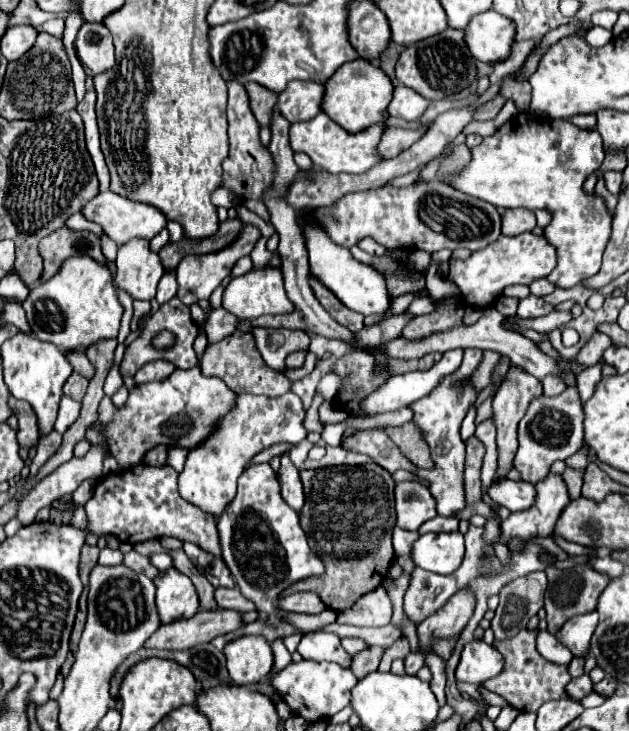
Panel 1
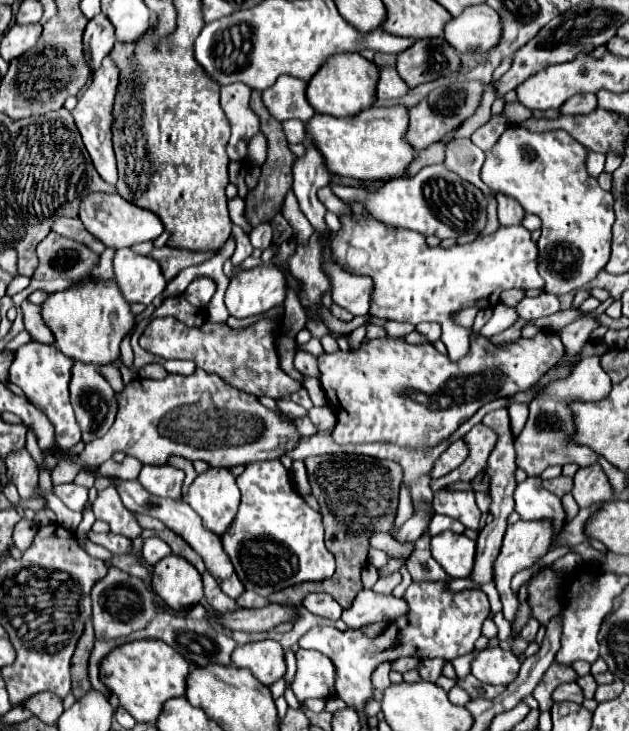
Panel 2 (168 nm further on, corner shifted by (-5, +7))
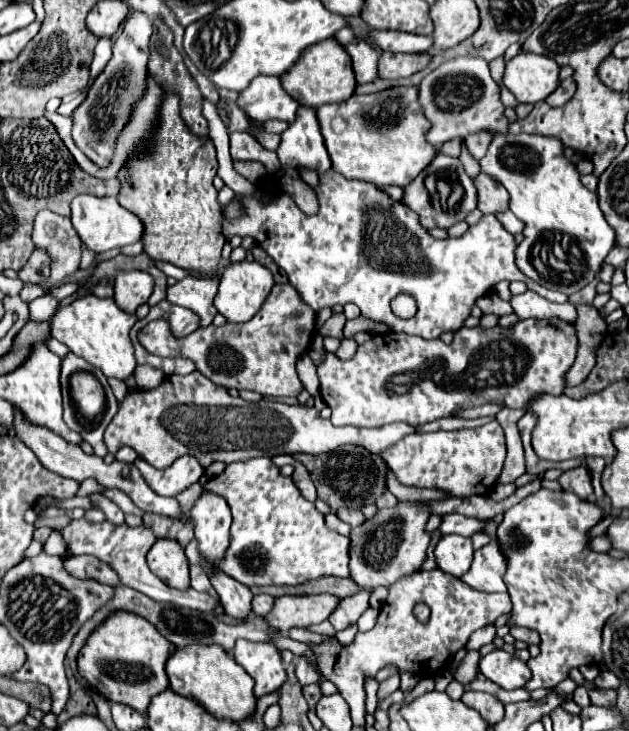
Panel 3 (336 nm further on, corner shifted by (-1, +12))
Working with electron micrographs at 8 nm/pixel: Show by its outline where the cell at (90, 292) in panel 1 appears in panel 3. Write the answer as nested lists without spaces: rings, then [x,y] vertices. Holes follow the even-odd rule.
[[[95,294],[81,296],[73,300],[65,308],[57,308],[57,312],[51,316],[51,336],[63,342],[75,356],[81,356],[95,368],[99,368],[105,376],[115,376],[119,380],[125,380],[135,370],[135,358],[133,358],[133,346],[129,340],[129,330],[135,324],[137,316],[123,312],[113,298],[99,298]]]

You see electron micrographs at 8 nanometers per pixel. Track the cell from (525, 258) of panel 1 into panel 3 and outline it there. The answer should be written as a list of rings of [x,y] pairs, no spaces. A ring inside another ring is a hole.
[[[333,170],[329,174],[321,174],[319,178],[321,184],[315,192],[321,208],[315,216],[303,216],[295,202],[285,192],[279,192],[277,200],[271,204],[261,204],[255,198],[245,198],[245,214],[237,220],[223,220],[223,234],[227,238],[235,234],[255,238],[257,244],[287,272],[289,284],[299,292],[301,300],[315,312],[335,304],[343,306],[345,302],[353,302],[359,306],[361,316],[371,318],[375,322],[385,322],[393,332],[415,334],[421,338],[439,338],[443,332],[457,332],[459,328],[463,328],[465,320],[471,316],[475,300],[491,292],[501,280],[521,280],[527,284],[529,290],[553,302],[567,300],[565,294],[537,284],[517,268],[515,236],[509,234],[495,216],[483,216],[479,224],[471,226],[459,238],[437,240],[429,236],[425,228],[421,228],[413,210],[405,208],[401,202],[387,198],[377,186],[361,180],[349,180]],[[399,294],[409,294],[415,298],[415,316],[403,320],[391,312],[389,304]]]

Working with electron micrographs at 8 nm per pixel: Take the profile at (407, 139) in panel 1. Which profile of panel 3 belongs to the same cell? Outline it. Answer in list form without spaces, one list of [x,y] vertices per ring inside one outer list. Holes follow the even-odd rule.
[[[455,58],[427,74],[419,84],[419,104],[431,122],[425,140],[433,146],[451,138],[465,138],[479,130],[489,130],[491,134],[507,132],[509,126],[503,114],[505,106],[499,100],[499,84],[491,78],[487,62],[481,58]]]

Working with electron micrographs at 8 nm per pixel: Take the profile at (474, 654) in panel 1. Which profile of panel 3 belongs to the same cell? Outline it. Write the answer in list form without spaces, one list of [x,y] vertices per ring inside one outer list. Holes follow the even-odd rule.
[[[493,650],[479,662],[479,672],[505,690],[523,688],[529,680],[529,666],[505,650]]]

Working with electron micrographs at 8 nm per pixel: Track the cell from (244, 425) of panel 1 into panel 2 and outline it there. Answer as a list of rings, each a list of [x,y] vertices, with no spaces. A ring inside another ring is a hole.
[[[211,467],[207,473],[201,473],[193,481],[189,487],[187,503],[201,517],[203,525],[221,537],[237,515],[239,497],[241,493],[229,469]]]

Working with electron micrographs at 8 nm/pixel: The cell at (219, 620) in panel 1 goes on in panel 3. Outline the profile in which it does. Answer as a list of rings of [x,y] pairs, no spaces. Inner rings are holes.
[[[317,594],[317,596],[279,596],[273,602],[269,614],[263,620],[281,632],[287,632],[293,626],[307,628],[311,624],[319,624],[327,620],[329,612],[337,606],[335,596],[331,594]]]

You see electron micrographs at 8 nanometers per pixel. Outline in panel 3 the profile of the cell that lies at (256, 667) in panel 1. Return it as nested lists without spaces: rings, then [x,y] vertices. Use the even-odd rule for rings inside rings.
[[[237,640],[233,658],[253,676],[257,696],[273,692],[285,682],[287,674],[281,664],[281,654],[271,642]]]

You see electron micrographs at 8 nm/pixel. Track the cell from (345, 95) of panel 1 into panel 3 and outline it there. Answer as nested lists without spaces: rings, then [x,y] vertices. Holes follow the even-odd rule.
[[[323,40],[321,44],[313,44],[301,54],[301,60],[281,76],[287,92],[301,104],[309,108],[319,108],[323,104],[339,104],[355,94],[355,74],[351,68],[351,56],[337,40]]]

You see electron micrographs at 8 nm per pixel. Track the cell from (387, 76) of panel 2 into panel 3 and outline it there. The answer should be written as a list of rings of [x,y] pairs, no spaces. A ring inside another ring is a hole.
[[[355,40],[353,44],[345,46],[345,50],[353,60],[357,84],[371,84],[379,80],[379,52],[367,40]]]

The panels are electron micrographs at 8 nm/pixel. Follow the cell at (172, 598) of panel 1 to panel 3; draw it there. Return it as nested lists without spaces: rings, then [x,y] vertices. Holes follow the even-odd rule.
[[[157,540],[147,552],[147,564],[167,586],[177,590],[189,588],[189,562],[183,548],[175,540]]]

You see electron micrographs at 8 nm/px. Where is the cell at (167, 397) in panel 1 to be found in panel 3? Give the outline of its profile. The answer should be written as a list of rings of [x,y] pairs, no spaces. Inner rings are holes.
[[[199,370],[187,376],[167,376],[157,388],[129,390],[119,404],[119,412],[105,430],[105,446],[115,454],[121,446],[133,448],[139,458],[145,458],[155,468],[171,466],[179,456],[195,456],[203,468],[221,460],[225,464],[251,460],[257,456],[277,454],[321,454],[341,444],[357,444],[369,452],[383,452],[415,428],[409,424],[387,424],[381,428],[335,428],[329,420],[321,420],[317,408],[285,404],[279,400],[247,402],[233,398],[225,386],[217,386]]]

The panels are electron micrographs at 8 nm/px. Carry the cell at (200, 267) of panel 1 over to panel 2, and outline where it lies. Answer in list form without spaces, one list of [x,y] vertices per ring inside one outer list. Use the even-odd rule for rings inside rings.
[[[199,277],[189,283],[189,287],[185,289],[183,295],[197,309],[207,309],[213,293],[215,293],[215,281],[209,277]]]

